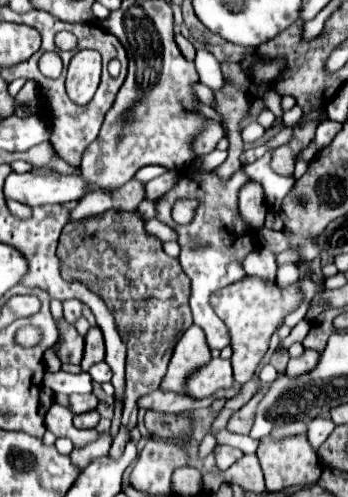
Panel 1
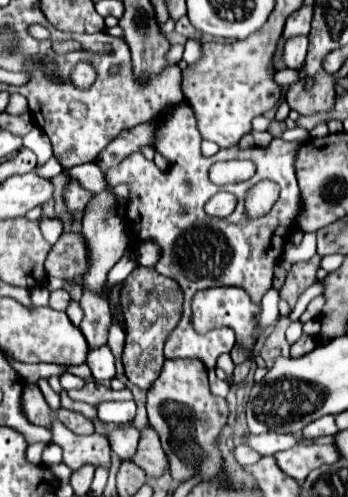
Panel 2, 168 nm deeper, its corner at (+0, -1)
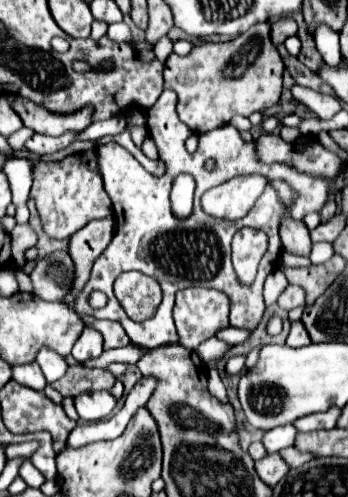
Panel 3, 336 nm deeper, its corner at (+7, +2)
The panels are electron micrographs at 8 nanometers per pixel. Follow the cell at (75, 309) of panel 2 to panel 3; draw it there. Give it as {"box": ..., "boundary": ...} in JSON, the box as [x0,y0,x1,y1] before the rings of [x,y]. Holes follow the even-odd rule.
{"box":[62,216,114,308],"boundary":[[[108,216],[104,220],[92,220],[92,224],[84,226],[80,232],[70,238],[70,256],[74,260],[74,282],[72,290],[62,300],[66,306],[74,308],[78,294],[90,278],[90,268],[94,260],[106,250],[114,236],[114,218]]]}

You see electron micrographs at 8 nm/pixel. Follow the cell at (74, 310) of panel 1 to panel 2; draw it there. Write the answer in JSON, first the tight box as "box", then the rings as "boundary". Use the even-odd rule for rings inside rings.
{"box":[49,289,71,311],"boundary":[[[65,289],[51,291],[51,293],[49,293],[49,307],[51,307],[51,309],[57,309],[57,311],[65,311],[69,299],[71,299],[71,297],[69,297],[69,293],[67,293]]]}

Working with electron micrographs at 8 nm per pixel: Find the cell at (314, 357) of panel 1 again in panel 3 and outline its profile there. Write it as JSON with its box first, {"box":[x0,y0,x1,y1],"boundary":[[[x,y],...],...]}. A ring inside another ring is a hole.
{"box":[286,320,310,346],"boundary":[[[298,320],[298,322],[292,322],[292,328],[290,328],[290,334],[288,334],[288,340],[286,340],[286,346],[306,346],[310,344],[310,336],[304,328],[304,324]]]}

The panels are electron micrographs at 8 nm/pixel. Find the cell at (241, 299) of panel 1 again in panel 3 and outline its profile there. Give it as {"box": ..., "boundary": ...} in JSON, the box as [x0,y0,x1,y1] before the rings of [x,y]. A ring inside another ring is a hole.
{"box":[174,286,230,350],"boundary":[[[198,286],[180,290],[176,294],[176,306],[174,306],[174,322],[180,336],[180,346],[188,350],[196,350],[204,340],[216,336],[216,332],[230,326],[228,314],[230,314],[230,298],[224,292],[214,288],[198,288]]]}

